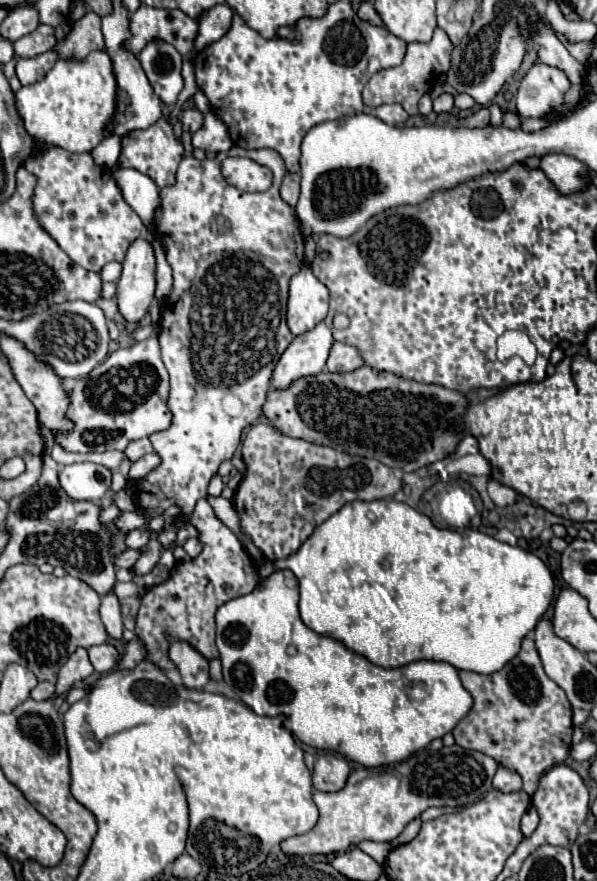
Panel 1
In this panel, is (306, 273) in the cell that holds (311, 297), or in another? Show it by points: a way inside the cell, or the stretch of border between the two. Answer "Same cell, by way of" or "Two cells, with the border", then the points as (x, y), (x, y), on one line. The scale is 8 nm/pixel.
Same cell, by way of (310, 285)

